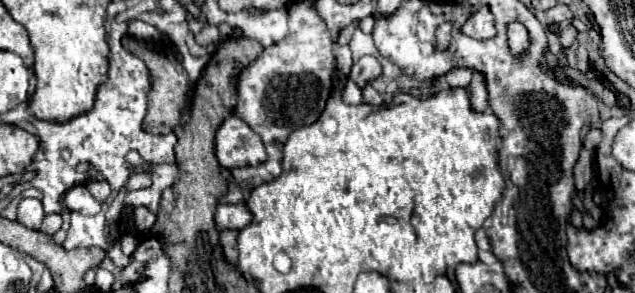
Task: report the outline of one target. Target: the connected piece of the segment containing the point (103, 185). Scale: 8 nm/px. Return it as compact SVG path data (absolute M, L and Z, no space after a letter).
M92 180L92 182L86 184L86 188L88 188L88 192L94 196L96 202L104 202L104 200L108 198L108 194L110 194L110 186L108 186L106 180L104 180L104 182Z

